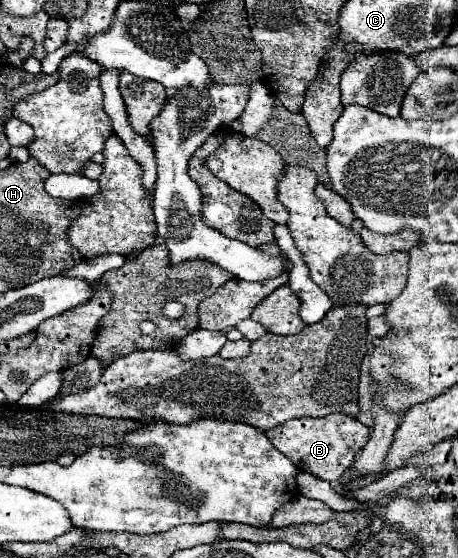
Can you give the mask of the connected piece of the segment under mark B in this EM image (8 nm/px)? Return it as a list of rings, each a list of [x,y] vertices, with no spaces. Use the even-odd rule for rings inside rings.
[[[332,413],[320,419],[292,419],[266,431],[272,445],[284,453],[300,471],[308,471],[324,481],[338,481],[340,475],[354,463],[354,455],[368,441],[370,429],[358,419],[342,413]]]

